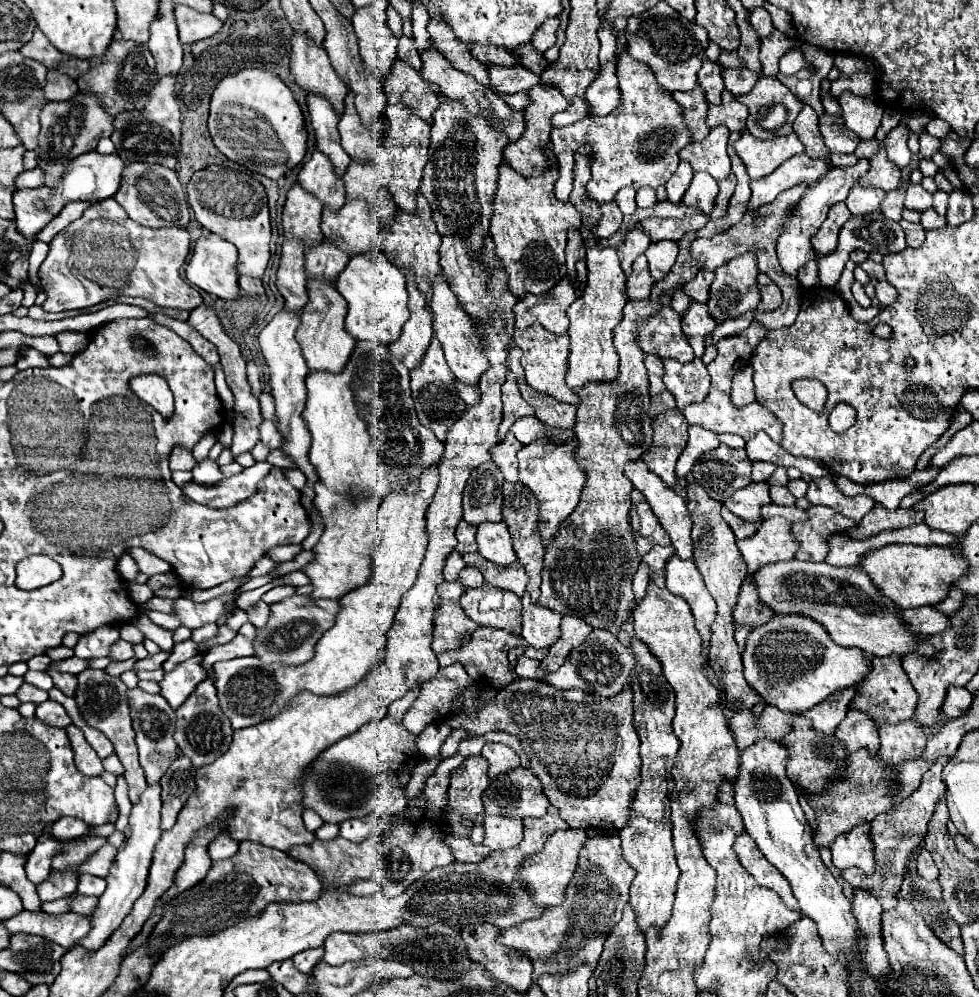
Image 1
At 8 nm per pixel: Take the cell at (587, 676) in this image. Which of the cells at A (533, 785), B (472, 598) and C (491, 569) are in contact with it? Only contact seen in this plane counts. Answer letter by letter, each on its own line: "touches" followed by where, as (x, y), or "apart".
A: apart
B: apart
C: apart

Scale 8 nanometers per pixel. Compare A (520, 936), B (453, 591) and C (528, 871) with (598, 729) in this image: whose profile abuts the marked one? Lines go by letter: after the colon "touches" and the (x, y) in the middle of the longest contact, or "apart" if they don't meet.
A: touches (605, 832)
B: apart
C: touches (579, 828)

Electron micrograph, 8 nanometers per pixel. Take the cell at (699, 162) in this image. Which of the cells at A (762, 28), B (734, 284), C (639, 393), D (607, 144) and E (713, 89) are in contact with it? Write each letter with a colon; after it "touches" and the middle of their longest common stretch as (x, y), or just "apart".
A: apart
B: apart
C: touches (728, 153)
D: touches (683, 147)
E: apart

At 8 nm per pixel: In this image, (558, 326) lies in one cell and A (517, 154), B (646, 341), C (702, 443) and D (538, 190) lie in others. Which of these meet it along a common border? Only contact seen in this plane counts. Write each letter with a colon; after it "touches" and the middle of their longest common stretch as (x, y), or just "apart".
A: apart
B: apart
C: apart
D: touches (542, 293)

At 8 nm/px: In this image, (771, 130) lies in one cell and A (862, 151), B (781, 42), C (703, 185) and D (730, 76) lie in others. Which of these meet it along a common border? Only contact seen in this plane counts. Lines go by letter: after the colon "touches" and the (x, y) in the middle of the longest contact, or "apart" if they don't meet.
A: apart
B: touches (768, 74)
C: apart
D: touches (750, 89)

